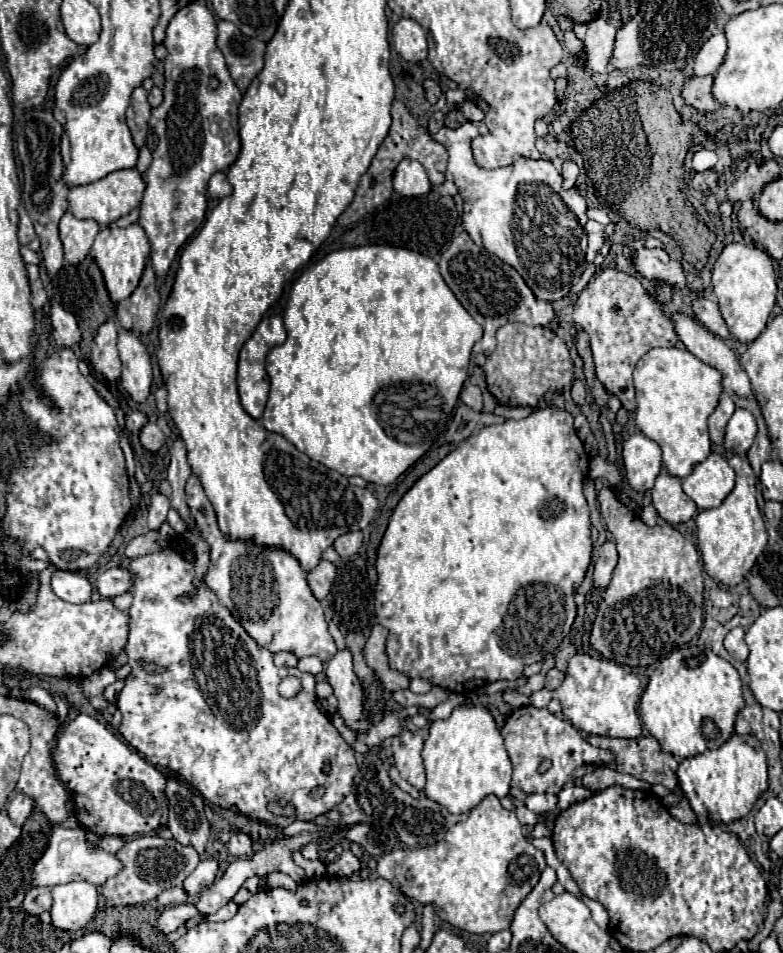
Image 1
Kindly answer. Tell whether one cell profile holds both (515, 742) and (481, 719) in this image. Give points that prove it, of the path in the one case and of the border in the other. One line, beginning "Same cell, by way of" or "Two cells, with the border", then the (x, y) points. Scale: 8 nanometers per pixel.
Two cells, with the border (501, 730), (504, 739), (504, 744), (506, 747), (506, 752), (510, 757), (512, 765), (511, 787)

